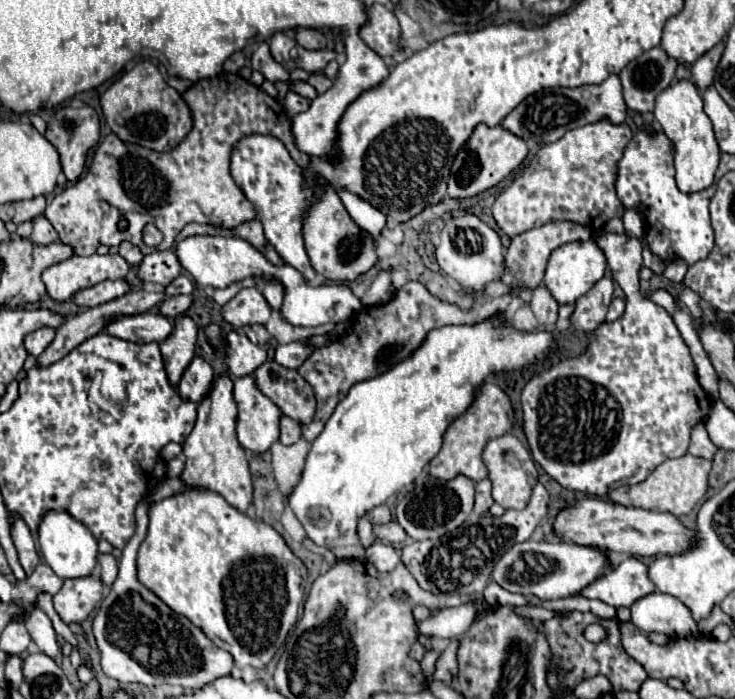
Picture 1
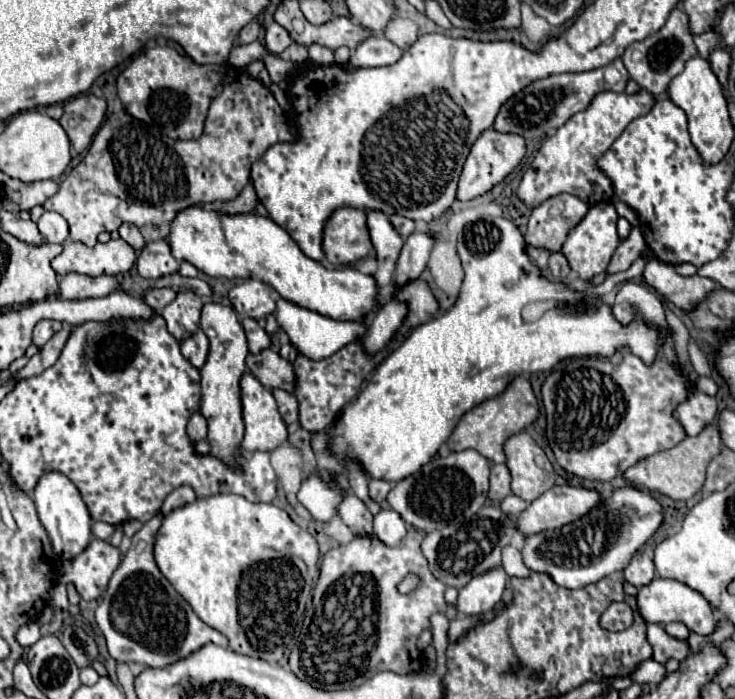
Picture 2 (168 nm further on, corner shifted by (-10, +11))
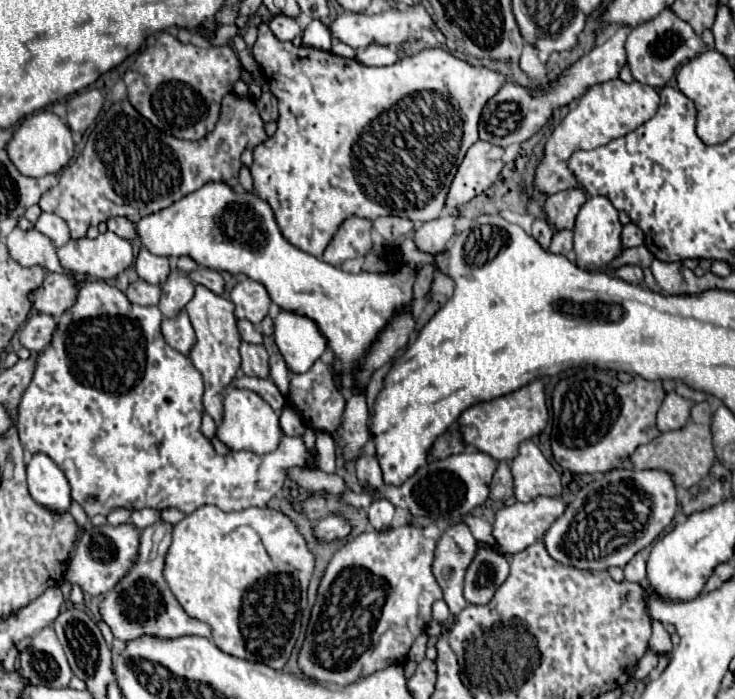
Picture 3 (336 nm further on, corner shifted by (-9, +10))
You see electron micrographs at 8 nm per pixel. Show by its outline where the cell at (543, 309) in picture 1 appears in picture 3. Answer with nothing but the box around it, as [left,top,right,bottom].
[550,230,574,258]

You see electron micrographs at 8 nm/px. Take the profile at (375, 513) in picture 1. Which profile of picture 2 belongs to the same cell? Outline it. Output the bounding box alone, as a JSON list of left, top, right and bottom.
[369,479,391,503]

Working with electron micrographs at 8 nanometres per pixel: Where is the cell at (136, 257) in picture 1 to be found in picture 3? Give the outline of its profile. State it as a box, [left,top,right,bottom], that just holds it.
[106,216,136,240]

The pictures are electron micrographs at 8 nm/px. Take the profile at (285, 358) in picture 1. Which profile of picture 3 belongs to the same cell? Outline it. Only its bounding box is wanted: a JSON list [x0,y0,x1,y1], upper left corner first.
[270,352,290,396]

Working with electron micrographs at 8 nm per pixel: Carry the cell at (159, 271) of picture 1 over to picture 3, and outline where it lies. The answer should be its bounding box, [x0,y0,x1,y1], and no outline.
[136,248,170,284]

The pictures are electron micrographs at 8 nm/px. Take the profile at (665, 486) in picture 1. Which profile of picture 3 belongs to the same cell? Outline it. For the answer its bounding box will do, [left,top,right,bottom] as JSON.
[630,402,716,488]

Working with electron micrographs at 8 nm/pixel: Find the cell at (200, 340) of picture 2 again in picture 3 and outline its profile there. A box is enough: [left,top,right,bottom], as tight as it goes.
[162,310,194,354]

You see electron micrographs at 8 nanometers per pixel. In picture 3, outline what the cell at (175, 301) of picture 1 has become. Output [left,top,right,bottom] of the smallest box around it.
[124,280,162,306]

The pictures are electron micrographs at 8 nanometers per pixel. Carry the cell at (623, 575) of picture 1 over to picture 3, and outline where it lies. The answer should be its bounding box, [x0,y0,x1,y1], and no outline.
[624,554,646,582]

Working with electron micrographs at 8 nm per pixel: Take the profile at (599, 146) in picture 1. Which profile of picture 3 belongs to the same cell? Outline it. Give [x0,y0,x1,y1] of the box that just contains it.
[536,78,658,194]

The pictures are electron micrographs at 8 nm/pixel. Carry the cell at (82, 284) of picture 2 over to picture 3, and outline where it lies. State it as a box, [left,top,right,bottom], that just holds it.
[30,274,76,318]

